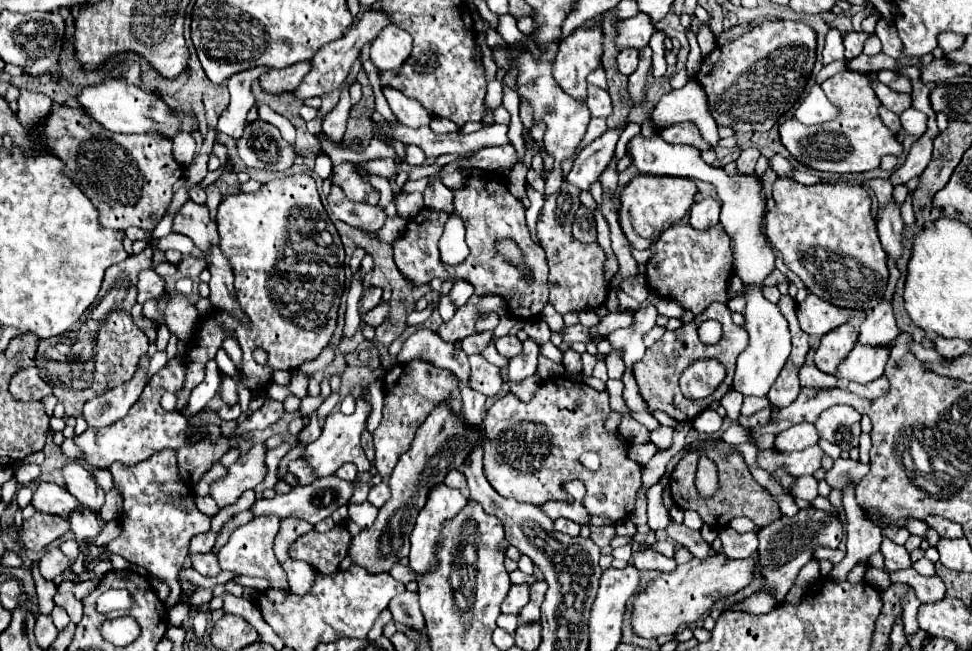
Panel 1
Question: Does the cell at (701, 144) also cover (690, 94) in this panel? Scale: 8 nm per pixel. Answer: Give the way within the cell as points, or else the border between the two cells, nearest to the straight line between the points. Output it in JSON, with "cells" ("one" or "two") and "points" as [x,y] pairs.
{"cells":"two","points":[[658,130],[662,130],[664,126],[674,125],[675,123],[693,123],[698,127],[703,138],[710,144],[711,148]]}

